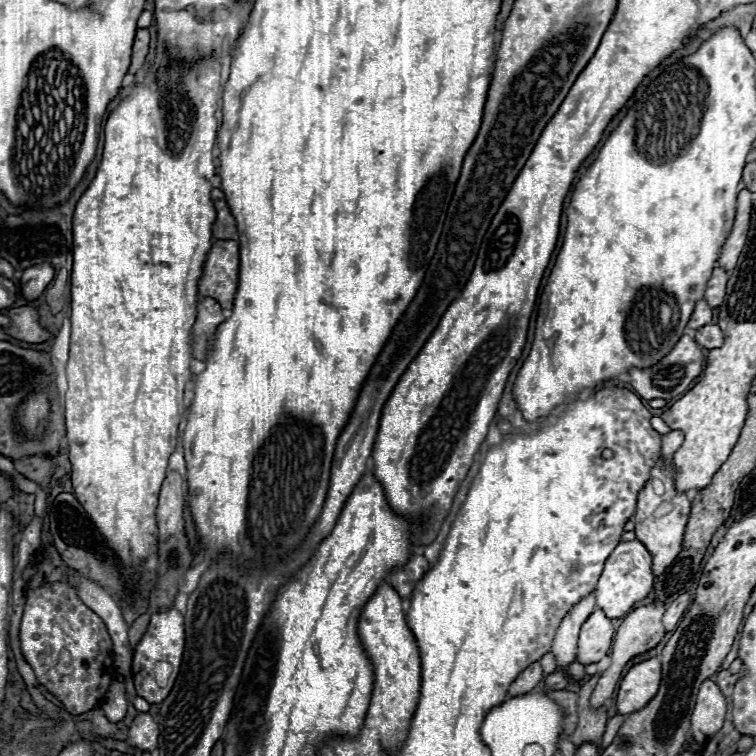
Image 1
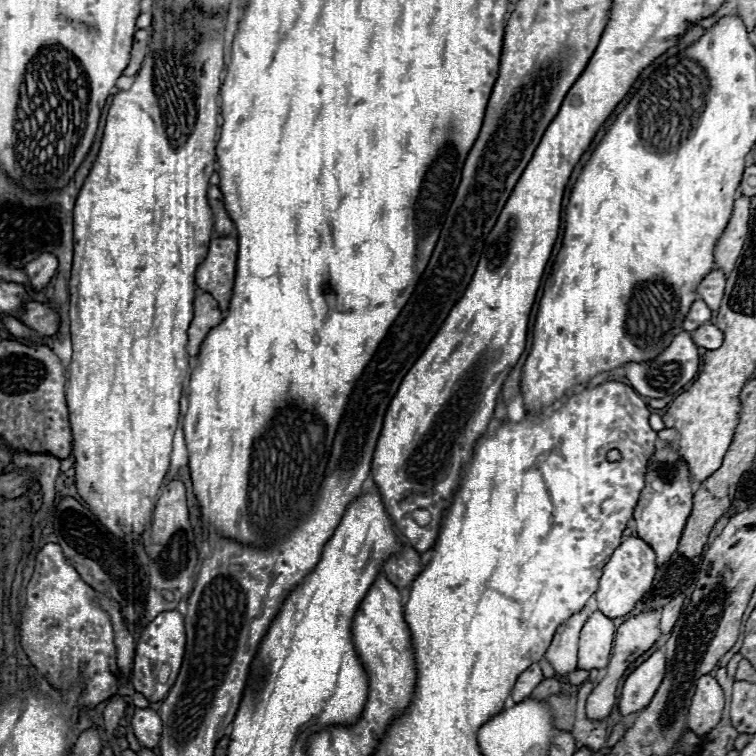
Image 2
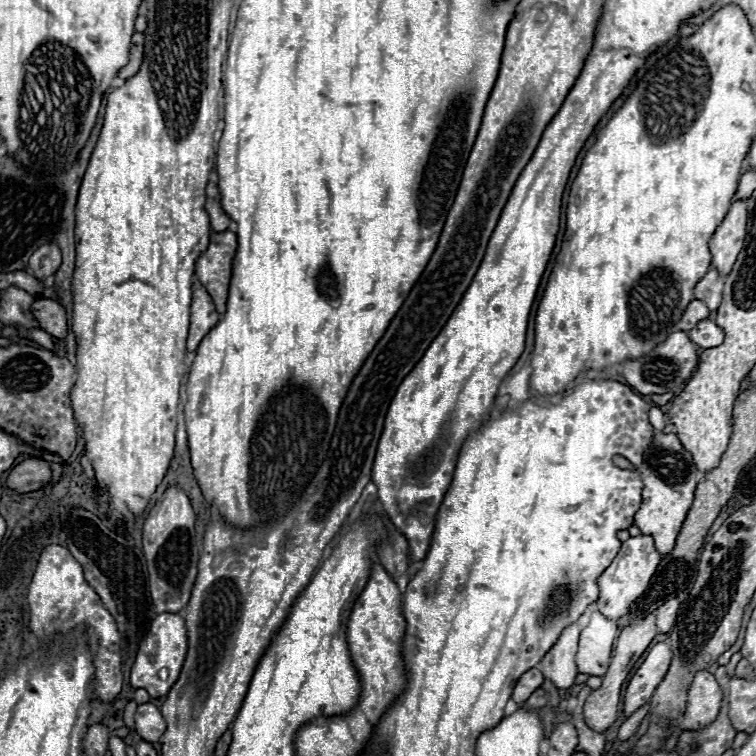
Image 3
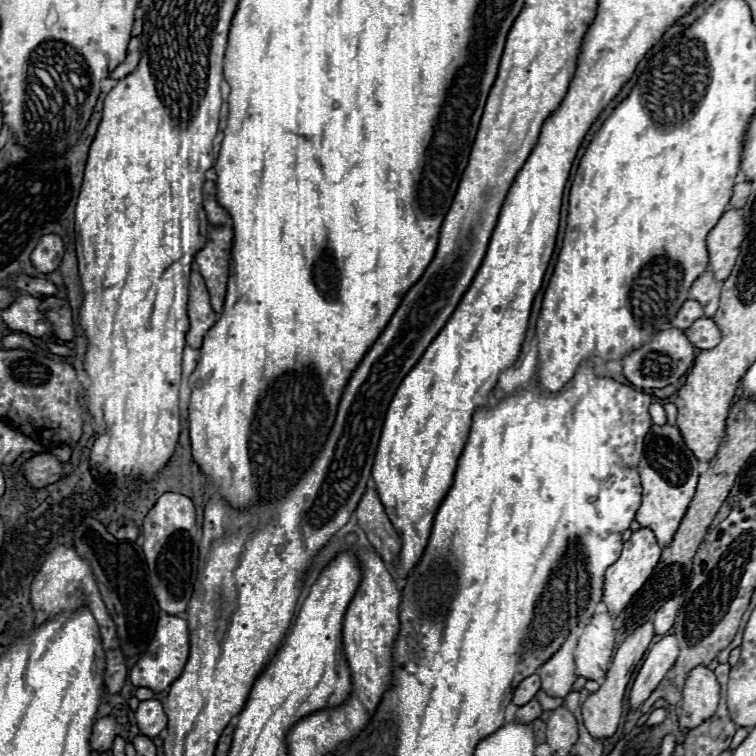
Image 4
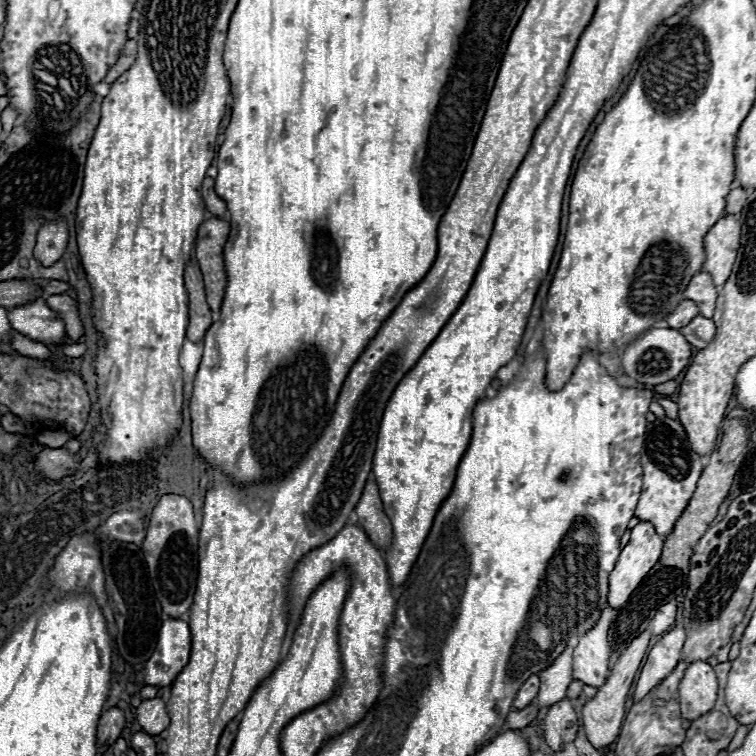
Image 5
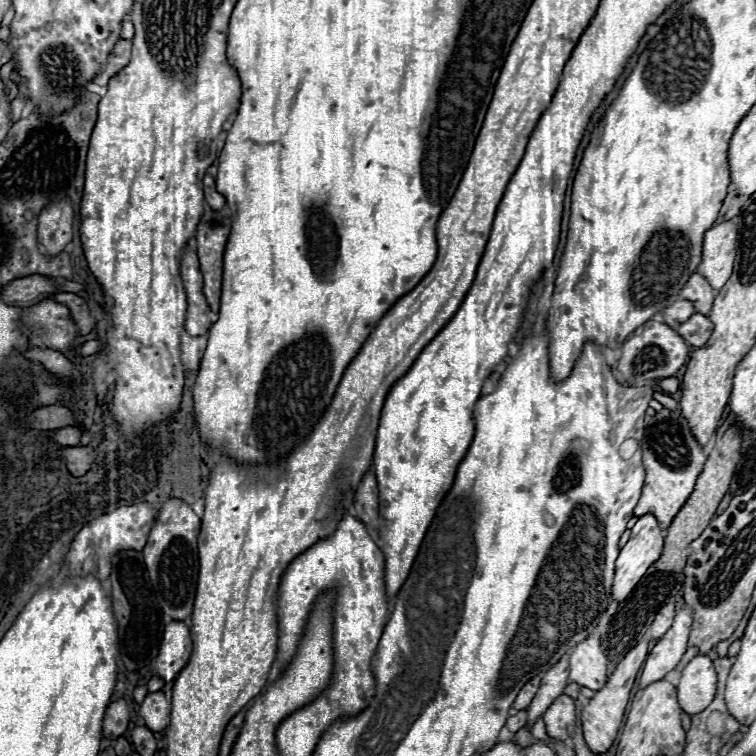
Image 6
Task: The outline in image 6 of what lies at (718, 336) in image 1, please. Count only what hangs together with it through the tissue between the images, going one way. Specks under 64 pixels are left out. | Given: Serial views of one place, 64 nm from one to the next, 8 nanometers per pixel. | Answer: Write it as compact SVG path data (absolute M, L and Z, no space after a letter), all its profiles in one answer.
M694 314L688 322L680 324L676 330L678 330L678 334L680 334L690 346L698 348L698 346L704 346L704 344L708 342L708 338L710 338L710 334L712 334L712 330L714 330L714 324L712 324L706 316Z

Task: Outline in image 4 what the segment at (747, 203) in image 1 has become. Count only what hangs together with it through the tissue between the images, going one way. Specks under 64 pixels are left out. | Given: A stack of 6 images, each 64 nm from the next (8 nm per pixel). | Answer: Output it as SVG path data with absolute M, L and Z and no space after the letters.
M728 210L720 222L708 234L708 252L710 252L710 270L716 274L716 280L726 280L732 272L736 256L740 254L740 244L744 240L742 210Z

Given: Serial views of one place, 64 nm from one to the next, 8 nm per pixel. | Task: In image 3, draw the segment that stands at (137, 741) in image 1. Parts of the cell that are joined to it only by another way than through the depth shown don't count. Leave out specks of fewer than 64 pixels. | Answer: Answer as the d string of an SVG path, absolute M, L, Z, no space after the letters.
M140 704L134 714L134 720L136 720L136 732L142 736L144 742L150 744L158 742L158 738L166 730L166 722L154 704Z

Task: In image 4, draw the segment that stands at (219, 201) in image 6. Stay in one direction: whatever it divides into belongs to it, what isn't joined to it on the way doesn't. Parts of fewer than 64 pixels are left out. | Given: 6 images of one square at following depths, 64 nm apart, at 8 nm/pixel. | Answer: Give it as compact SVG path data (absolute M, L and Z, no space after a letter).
M206 180L204 184L204 210L212 226L224 226L230 222L228 212L216 200L216 184L212 180Z

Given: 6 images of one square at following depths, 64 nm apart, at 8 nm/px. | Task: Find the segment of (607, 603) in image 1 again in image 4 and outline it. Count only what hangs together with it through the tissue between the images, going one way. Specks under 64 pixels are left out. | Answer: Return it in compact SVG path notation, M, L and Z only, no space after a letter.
M640 528L638 532L632 534L632 538L628 542L624 542L620 558L604 574L602 604L606 606L608 614L620 614L630 604L634 594L644 586L644 582L652 574L654 566L660 562L660 552L662 550L660 550L660 546L658 546L658 542L654 538L654 532L648 530L648 528Z

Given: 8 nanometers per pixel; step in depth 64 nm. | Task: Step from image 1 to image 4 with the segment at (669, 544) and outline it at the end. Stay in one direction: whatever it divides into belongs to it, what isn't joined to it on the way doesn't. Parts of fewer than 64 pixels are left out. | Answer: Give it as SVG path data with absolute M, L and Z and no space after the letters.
M664 424L650 428L650 434L646 436L644 456L638 466L642 480L642 506L636 512L636 520L640 522L642 528L650 528L656 534L660 548L666 548L672 542L690 506L690 500L696 492L698 470L700 470L700 462L686 448L680 430L676 426Z

